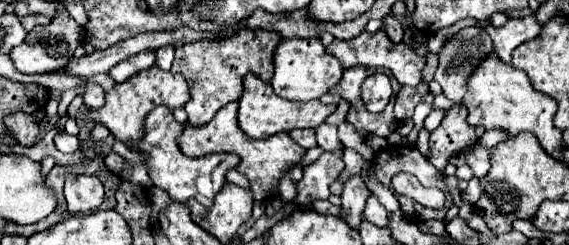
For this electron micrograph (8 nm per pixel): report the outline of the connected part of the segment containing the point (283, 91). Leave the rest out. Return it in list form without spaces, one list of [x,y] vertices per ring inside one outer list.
[[[291,38],[279,42],[279,46],[273,52],[273,80],[271,86],[277,96],[285,100],[315,100],[321,98],[325,92],[329,92],[331,86],[335,86],[341,80],[343,66],[325,52],[325,46],[319,38]]]

